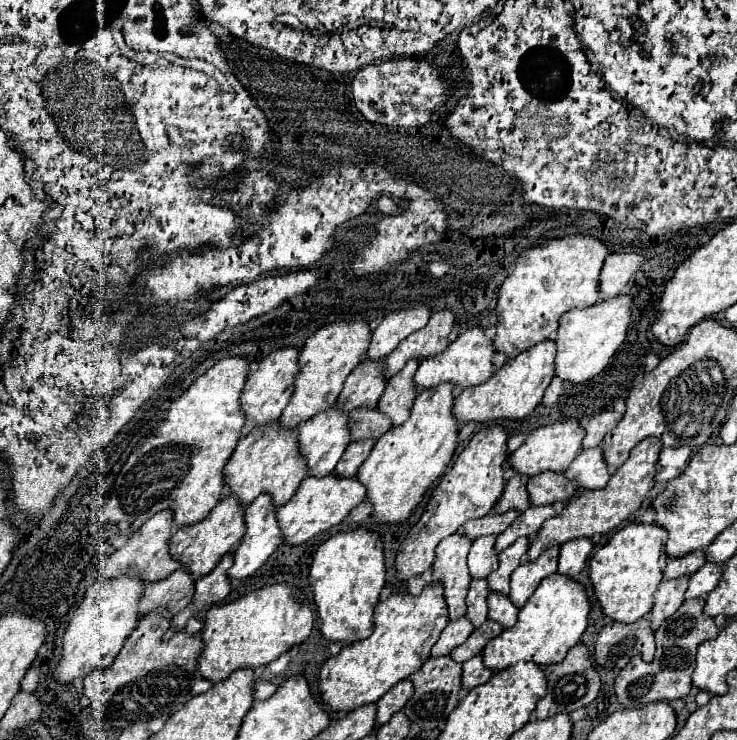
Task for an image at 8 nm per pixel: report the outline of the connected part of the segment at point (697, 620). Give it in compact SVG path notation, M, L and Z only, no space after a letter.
M688 599L674 613L672 619L660 625L656 631L656 655L654 661L642 661L642 655L636 655L628 661L628 665L618 673L614 681L616 697L624 707L642 707L654 701L670 701L682 699L690 693L692 687L692 671L696 661L696 649L702 641L718 637L720 629L712 617L704 613L704 599Z

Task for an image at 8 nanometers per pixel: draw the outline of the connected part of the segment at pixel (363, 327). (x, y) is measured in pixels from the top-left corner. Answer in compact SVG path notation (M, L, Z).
M350 319L334 321L314 331L314 335L302 347L302 353L298 359L302 373L294 383L294 395L288 407L282 411L280 423L284 427L296 427L298 423L320 413L322 409L328 409L330 405L334 405L346 377L354 371L354 367L366 355L370 341L372 341L372 329L368 321L350 321Z

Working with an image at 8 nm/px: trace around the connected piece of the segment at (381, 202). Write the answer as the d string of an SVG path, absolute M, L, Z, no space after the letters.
M382 195L378 199L378 213L380 215L396 215L396 213L400 213L400 205L392 197Z

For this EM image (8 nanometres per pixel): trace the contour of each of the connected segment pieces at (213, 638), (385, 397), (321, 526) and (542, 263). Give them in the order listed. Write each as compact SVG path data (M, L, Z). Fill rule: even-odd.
M290 583L266 585L232 603L214 605L204 615L204 629L200 633L204 651L198 659L198 671L218 683L240 667L256 669L268 665L290 647L306 641L312 623L310 603L296 599Z
M418 359L408 361L400 373L390 377L386 391L378 401L378 407L392 417L392 425L402 425L410 417L412 401L416 397L416 385L414 385L416 369Z
M330 473L326 477L306 477L294 497L278 509L276 517L280 523L280 529L284 533L284 541L288 545L300 545L314 537L320 531L326 531L340 521L348 517L348 513L366 499L366 485L360 483L356 477L340 477L336 473Z
M582 233L546 239L542 245L518 255L514 271L504 279L498 293L496 351L504 351L512 359L524 349L556 337L558 321L566 309L594 305L600 295L598 281L606 255L608 249L598 237Z

